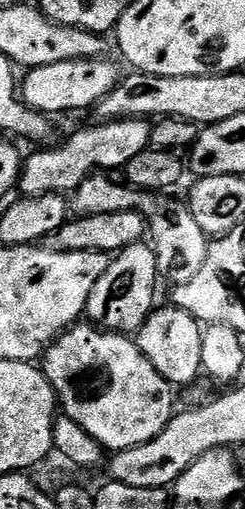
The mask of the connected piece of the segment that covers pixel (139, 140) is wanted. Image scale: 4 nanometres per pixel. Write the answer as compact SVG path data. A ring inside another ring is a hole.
M139 117L121 121L101 121L80 129L65 145L57 149L44 147L32 158L23 162L18 189L23 196L41 197L47 193L71 194L81 183L97 171L123 170L134 158L149 152L152 144L152 128L147 120Z

